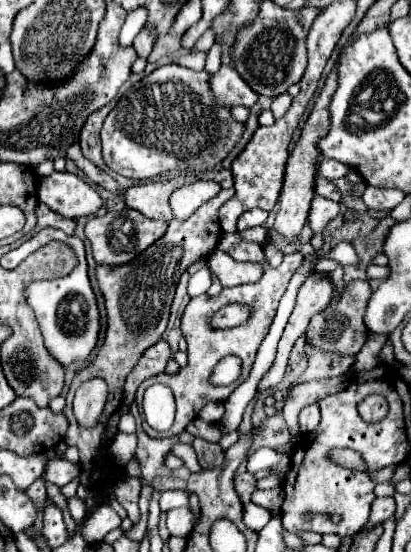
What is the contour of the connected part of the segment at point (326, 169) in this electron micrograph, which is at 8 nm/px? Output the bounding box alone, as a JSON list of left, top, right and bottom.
[318,159,350,179]

